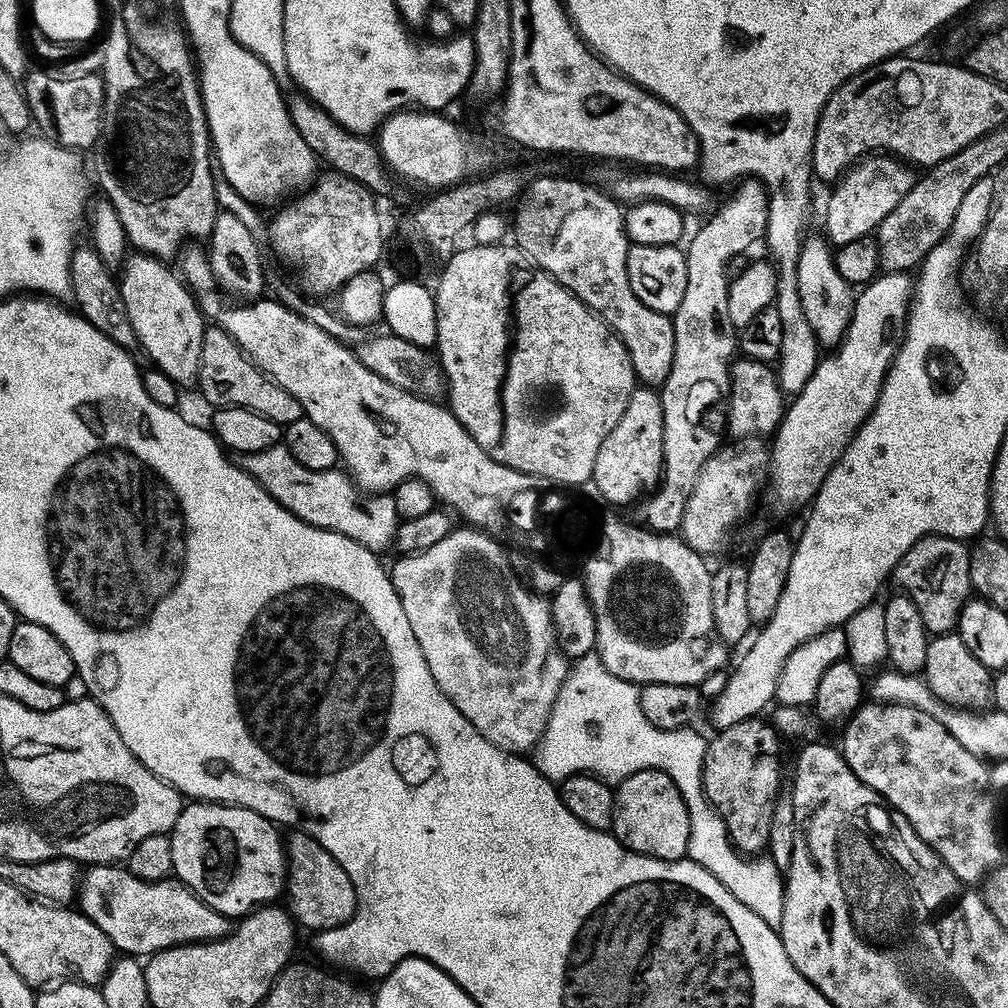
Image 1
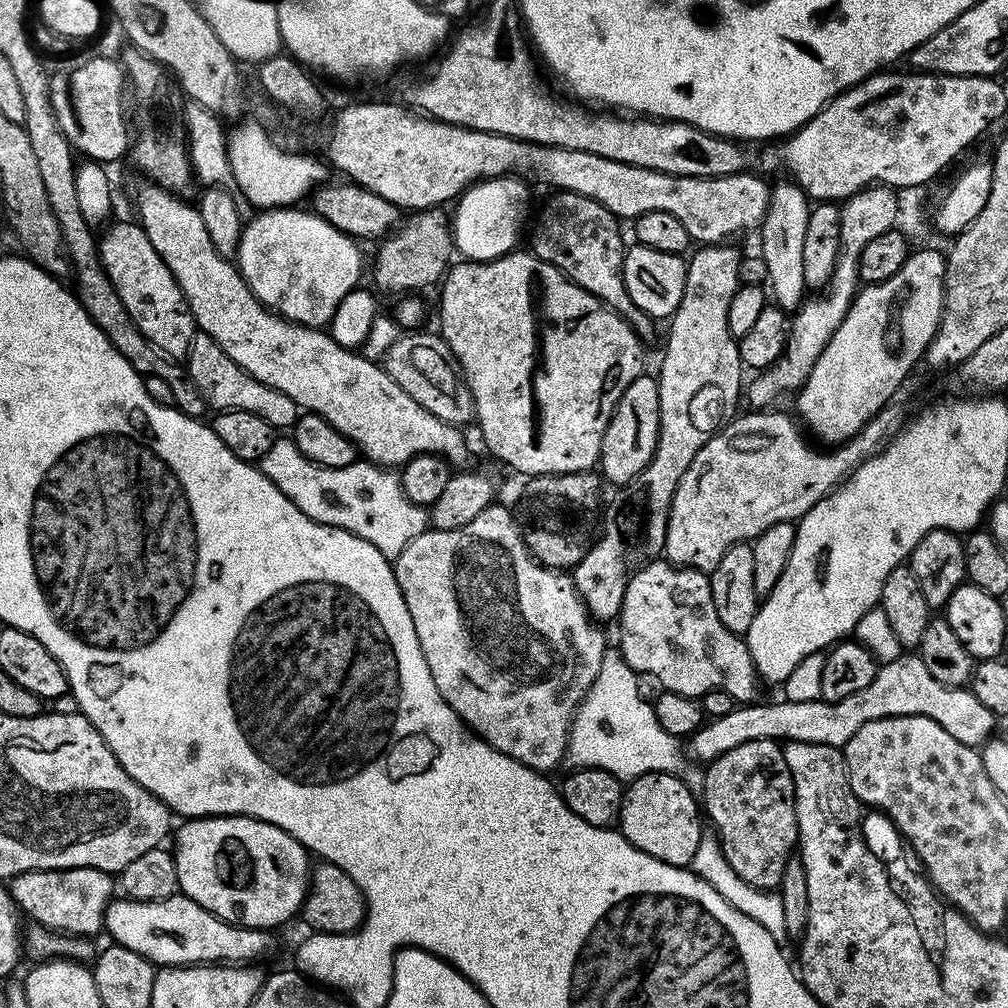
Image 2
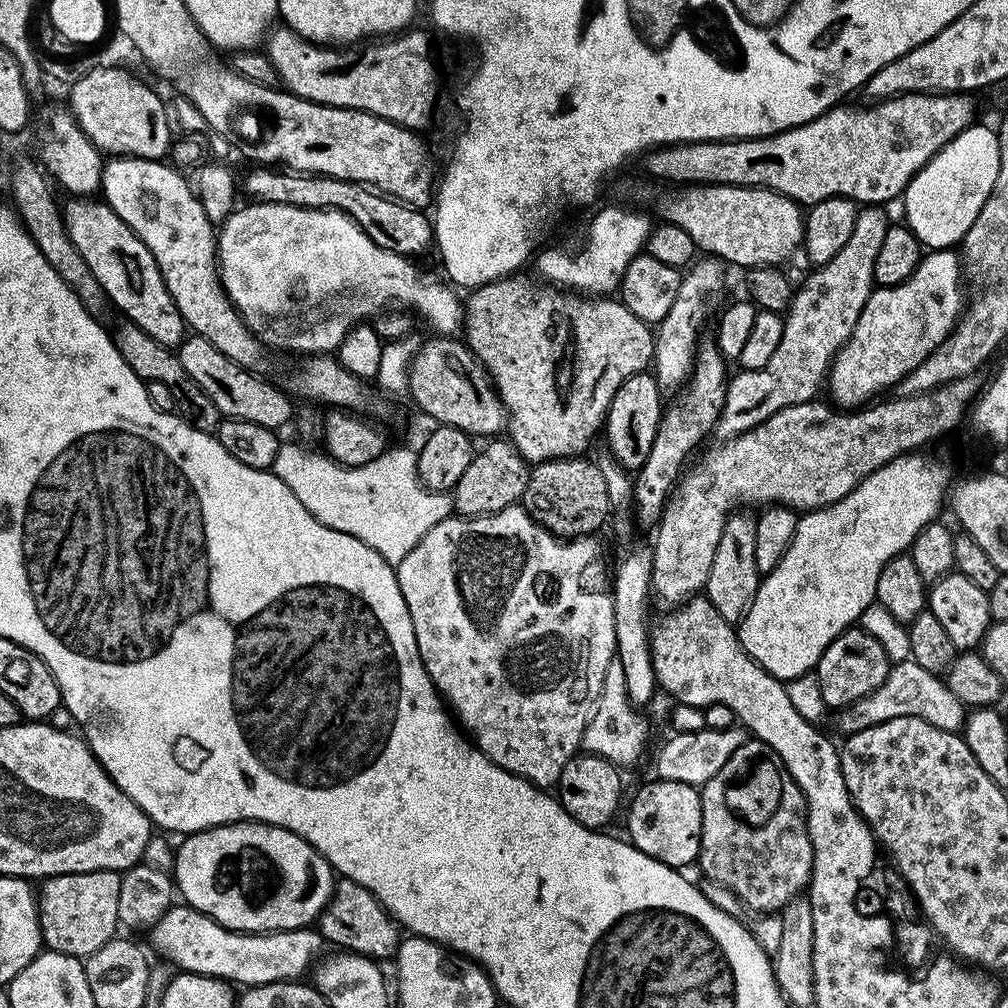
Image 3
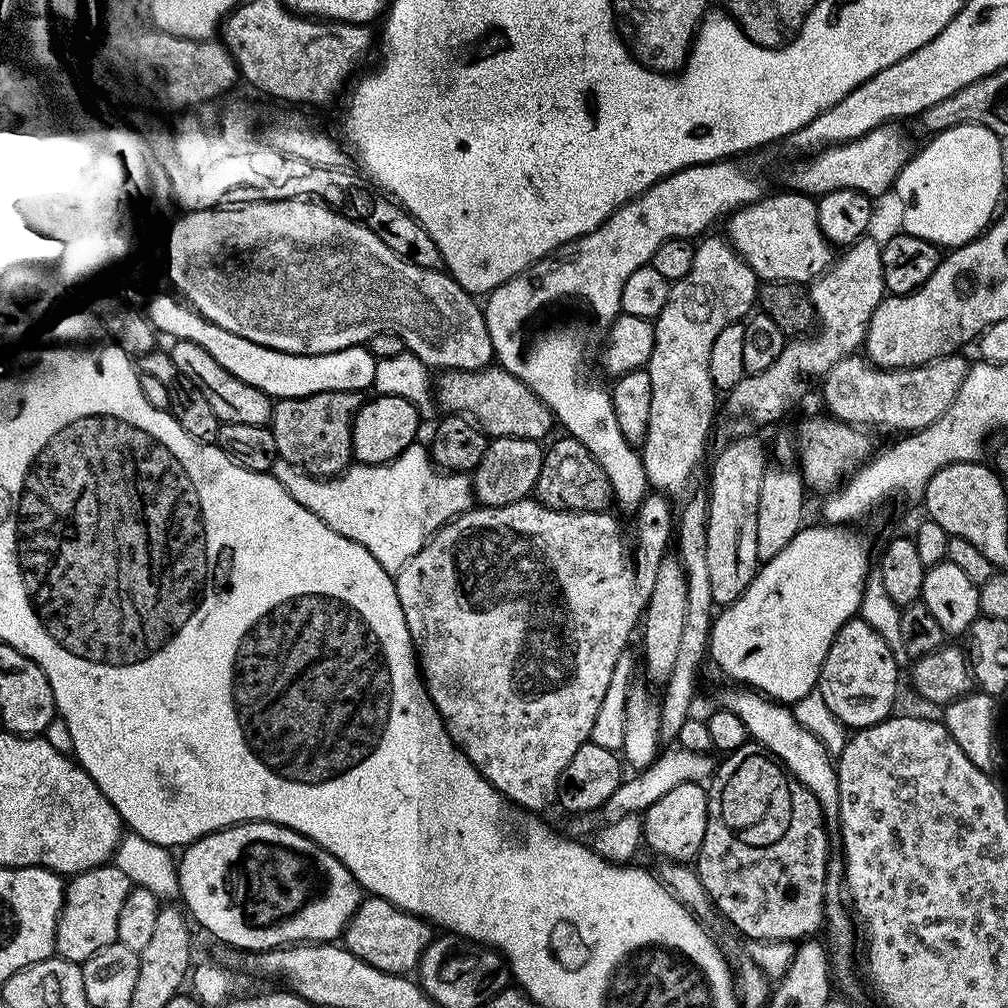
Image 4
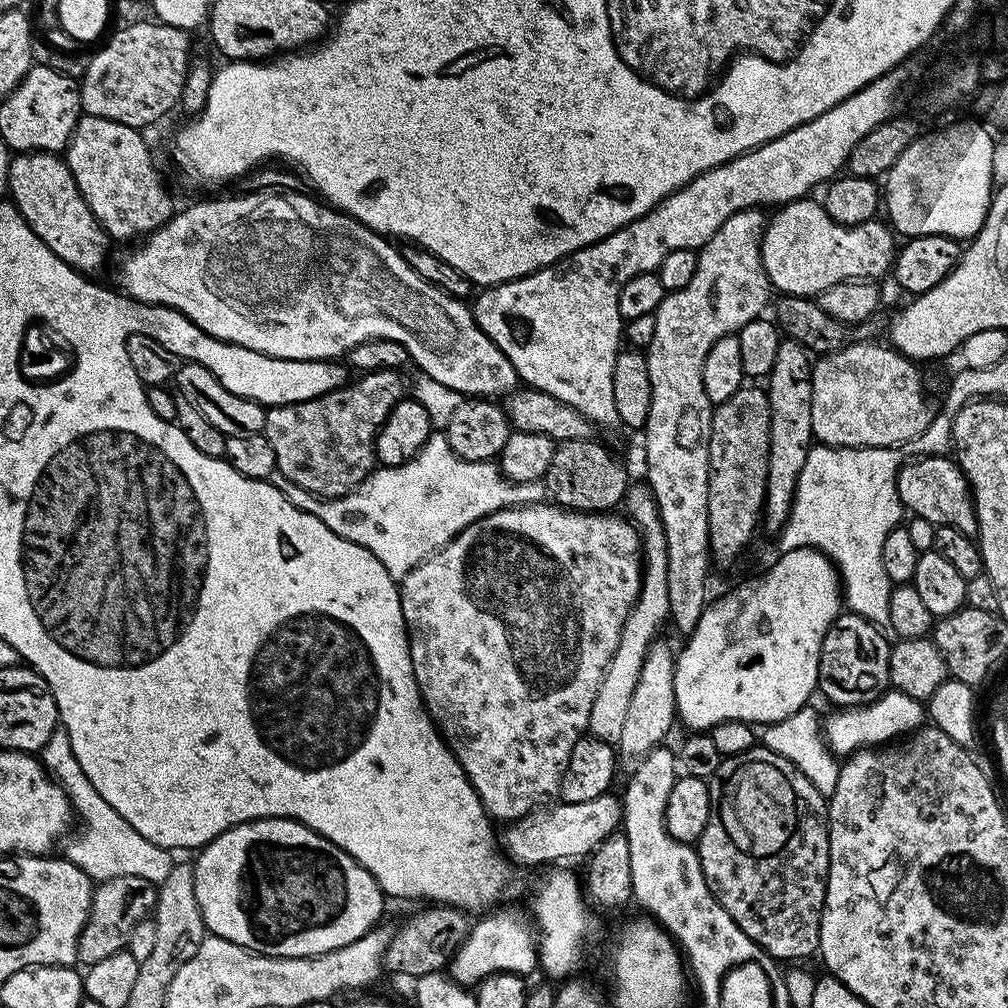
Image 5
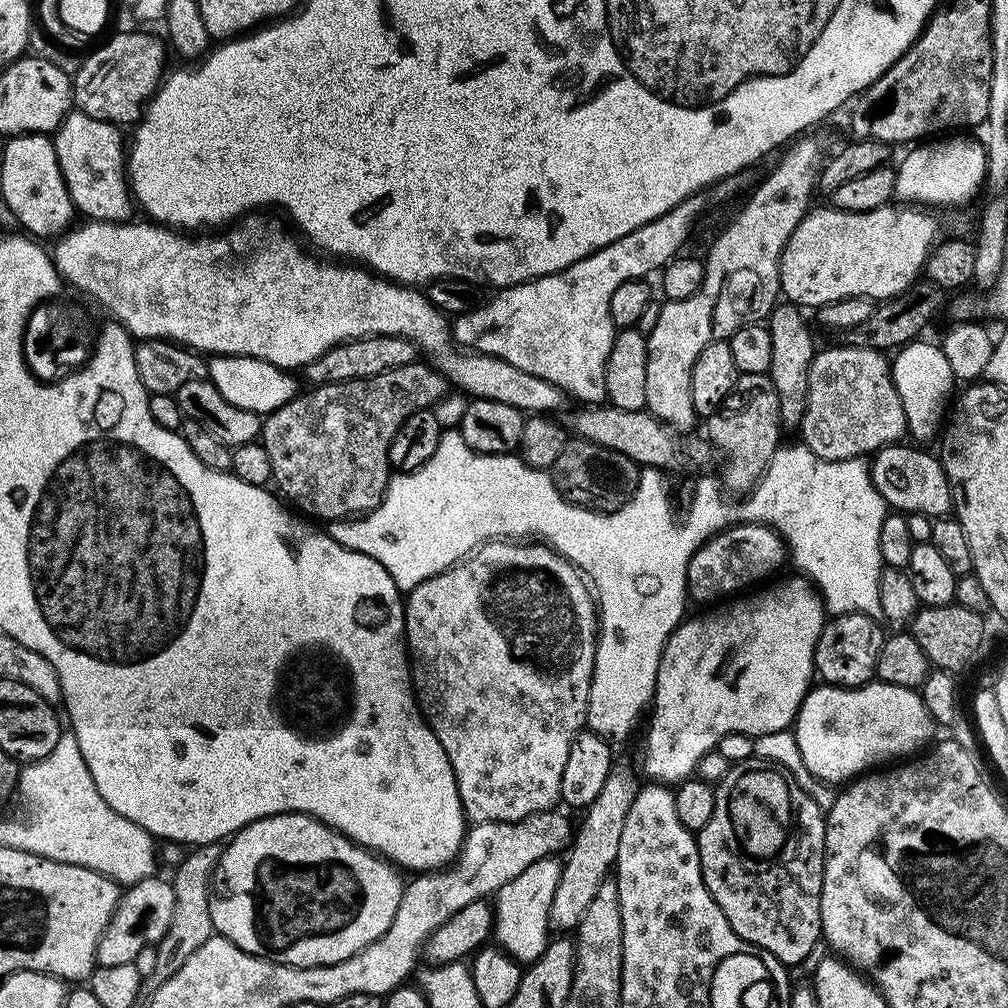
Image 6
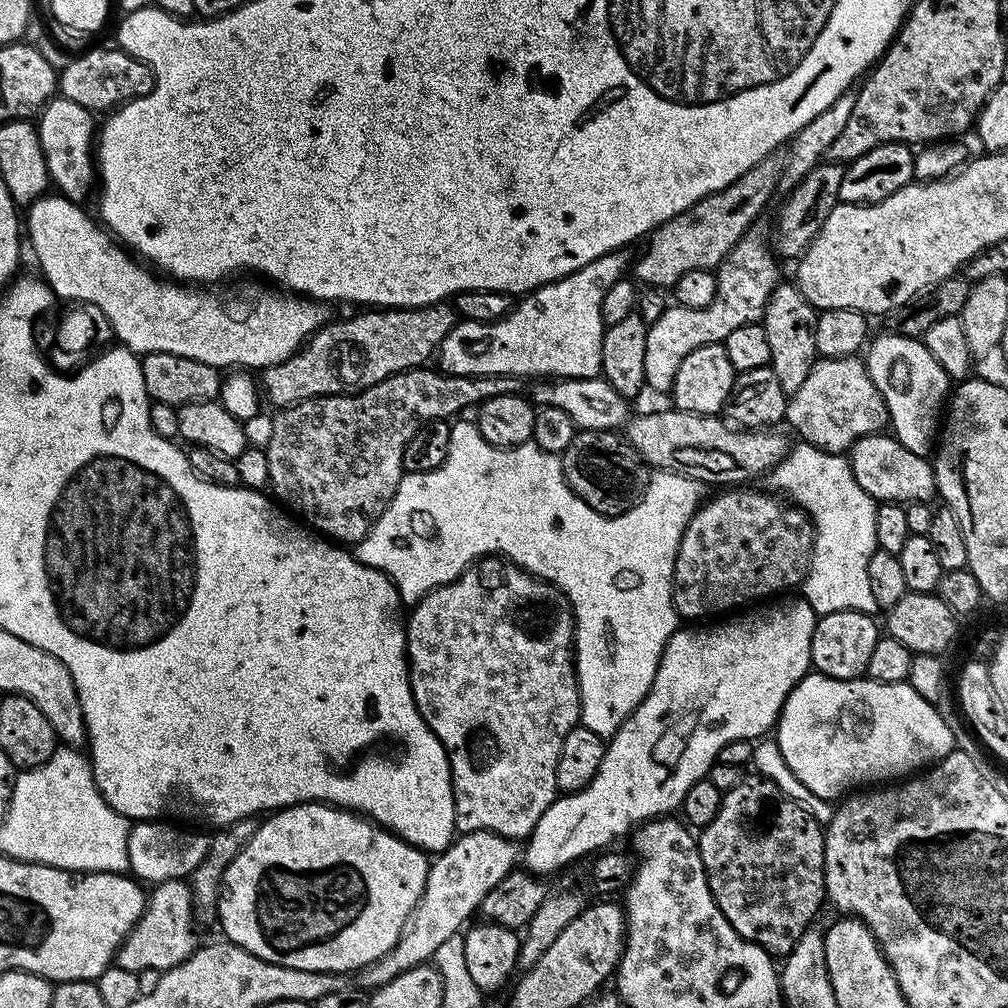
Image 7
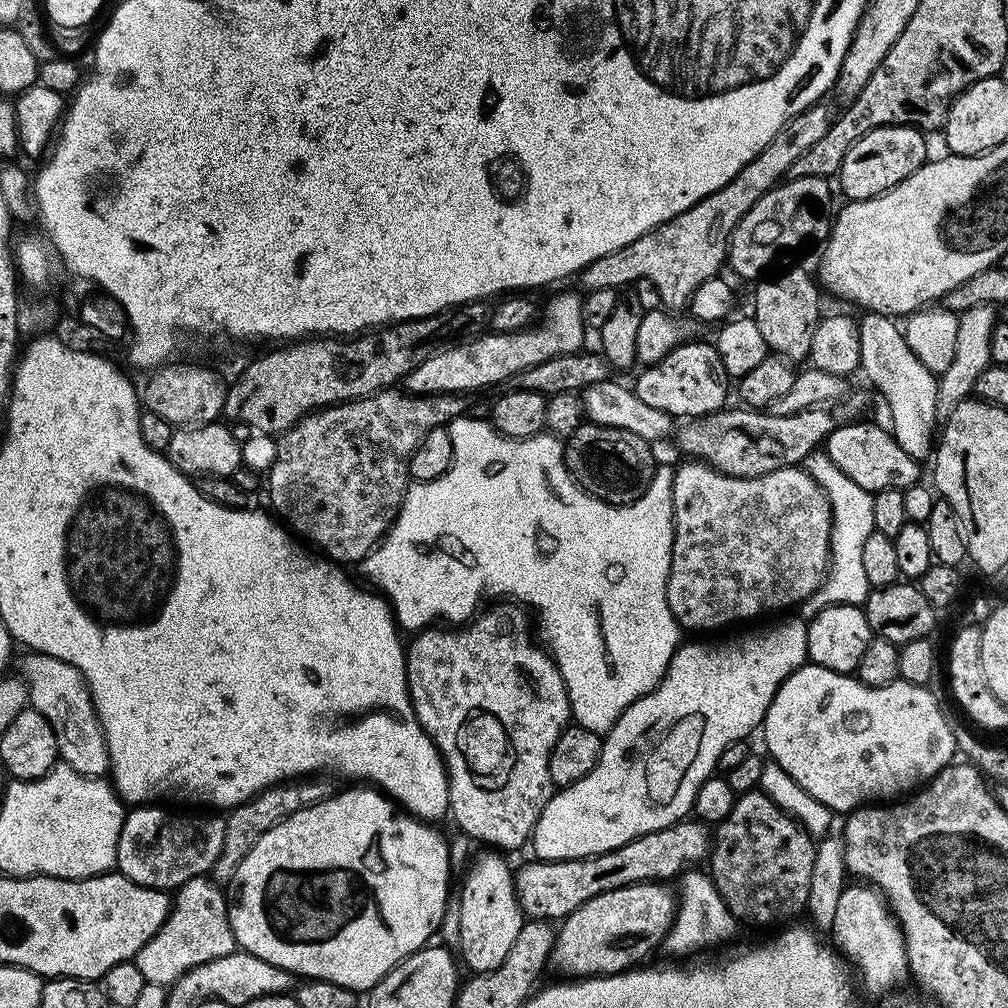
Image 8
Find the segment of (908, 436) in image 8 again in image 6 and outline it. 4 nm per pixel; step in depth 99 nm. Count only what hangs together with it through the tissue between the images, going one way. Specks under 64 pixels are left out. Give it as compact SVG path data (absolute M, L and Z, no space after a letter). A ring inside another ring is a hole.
M913 342L904 345L890 360L892 381L902 398L902 408L906 414L907 435L913 436L916 439L913 441L916 442L932 440L935 436L937 439L941 435L942 425L945 423L946 413L950 408L948 395L952 392L952 384L955 385L958 380L951 370L950 362L947 361L943 347L939 343L920 343Z

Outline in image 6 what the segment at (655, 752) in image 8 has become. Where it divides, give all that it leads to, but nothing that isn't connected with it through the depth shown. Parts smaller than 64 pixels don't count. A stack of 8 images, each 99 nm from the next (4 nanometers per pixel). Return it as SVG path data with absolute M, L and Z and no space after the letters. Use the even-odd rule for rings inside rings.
M800 574L795 575L790 577L789 580L777 579L775 581L777 584L773 588L761 587L759 590L756 590L761 590L761 592L753 591L751 594L744 594L739 598L733 599L731 603L721 603L719 606L713 607L716 609L713 612L706 613L705 616L696 616L693 620L691 618L685 619L672 631L666 646L662 650L662 658L660 659L658 674L656 675L654 703L650 708L652 721L649 722L648 733L644 736L644 772L648 775L647 779L649 781L676 786L689 779L696 772L696 767L701 758L708 752L713 751L719 745L720 739L726 734L741 732L755 738L793 727L796 711L799 710L800 704L810 691L810 685L813 683L811 680L814 680L816 643L826 623L826 609L819 591L814 587L811 580ZM547 856L534 866L522 870L518 878L506 882L494 894L494 919L492 930L499 947L511 954L521 965L527 966L546 950L550 943L548 907L554 902L554 890L558 886L561 861L556 856Z

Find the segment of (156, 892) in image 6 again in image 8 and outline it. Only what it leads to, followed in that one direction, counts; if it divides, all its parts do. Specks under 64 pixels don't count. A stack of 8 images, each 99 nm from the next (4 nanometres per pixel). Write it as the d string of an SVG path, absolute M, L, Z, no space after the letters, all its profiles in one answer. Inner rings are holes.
M207 875L190 878L175 889L166 922L158 934L154 934L154 938L150 938L150 942L138 950L134 961L138 970L142 970L144 983L168 988L178 983L192 968L211 960L226 958L231 952L237 951L228 906L225 889Z

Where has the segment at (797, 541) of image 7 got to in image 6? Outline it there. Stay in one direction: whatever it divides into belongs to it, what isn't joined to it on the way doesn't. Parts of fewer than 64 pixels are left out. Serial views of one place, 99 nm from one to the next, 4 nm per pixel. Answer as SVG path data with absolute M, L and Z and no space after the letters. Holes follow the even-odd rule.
M733 523L710 535L690 558L687 570L689 597L693 601L716 600L712 602L735 597L764 582L759 580L772 575L775 577L784 560L786 564L786 545L775 528L769 528L766 524Z

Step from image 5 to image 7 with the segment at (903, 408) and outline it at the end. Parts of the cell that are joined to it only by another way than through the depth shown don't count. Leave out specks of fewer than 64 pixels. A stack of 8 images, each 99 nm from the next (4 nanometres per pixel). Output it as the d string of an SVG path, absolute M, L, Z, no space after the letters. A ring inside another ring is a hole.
M859 355L817 359L806 382L789 395L786 424L800 435L797 437L803 443L818 446L823 452L841 454L847 453L862 437L883 433L889 427L886 402Z

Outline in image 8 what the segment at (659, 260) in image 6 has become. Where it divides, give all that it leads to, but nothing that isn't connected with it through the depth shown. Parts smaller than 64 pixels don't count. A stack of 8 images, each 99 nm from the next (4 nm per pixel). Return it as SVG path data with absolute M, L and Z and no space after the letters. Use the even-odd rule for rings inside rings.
M560 292L557 296L550 297L548 305L545 308L543 305L542 320L543 316L545 325L537 323L535 326L526 327L520 332L492 332L491 334L468 338L460 342L464 344L453 343L451 346L441 348L433 356L426 358L426 362L422 362L422 366L415 368L404 379L402 382L403 387L407 391L421 396L433 396L434 394L446 394L447 392L473 394L472 392L478 391L479 388L488 388L491 384L508 382L514 374L518 374L518 370L538 366L538 362L546 362L555 356L578 352L585 347L584 332L586 333L586 325L581 293Z

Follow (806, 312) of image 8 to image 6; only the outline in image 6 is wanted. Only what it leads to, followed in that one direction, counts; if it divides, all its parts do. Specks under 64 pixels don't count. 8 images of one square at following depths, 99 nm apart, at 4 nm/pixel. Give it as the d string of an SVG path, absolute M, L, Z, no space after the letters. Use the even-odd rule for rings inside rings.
M780 302L772 309L772 315L767 321L774 349L767 374L774 382L774 390L778 390L780 423L785 429L792 428L792 430L799 429L806 414L806 398L810 390L810 366L818 351L818 344L812 341L808 320L803 315L807 316L797 305Z

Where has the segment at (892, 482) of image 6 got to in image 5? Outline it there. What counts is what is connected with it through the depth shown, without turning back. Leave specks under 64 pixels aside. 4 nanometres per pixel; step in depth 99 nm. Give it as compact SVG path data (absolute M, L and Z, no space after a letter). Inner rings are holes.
M925 455L923 458L916 458L913 464L905 463L896 473L896 489L905 509L912 516L921 516L926 518L926 522L937 526L954 526L970 537L977 535L972 488L955 459L947 455Z

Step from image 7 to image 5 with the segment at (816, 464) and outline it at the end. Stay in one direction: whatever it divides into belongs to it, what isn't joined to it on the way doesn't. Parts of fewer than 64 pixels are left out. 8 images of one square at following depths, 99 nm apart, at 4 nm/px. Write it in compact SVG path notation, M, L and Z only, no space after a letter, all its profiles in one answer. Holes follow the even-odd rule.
M822 443L809 448L790 518L778 534L783 551L817 548L828 557L842 581L847 611L857 612L877 626L890 622L890 594L894 587L882 567L882 546L886 534L906 516L896 489L896 473L902 467L900 452L899 447L838 448Z

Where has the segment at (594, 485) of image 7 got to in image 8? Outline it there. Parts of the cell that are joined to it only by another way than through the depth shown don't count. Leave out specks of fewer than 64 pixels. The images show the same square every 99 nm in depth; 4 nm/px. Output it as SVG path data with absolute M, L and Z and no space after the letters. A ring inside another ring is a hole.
M585 422L564 444L564 465L573 480L584 491L605 500L608 504L633 504L650 486L658 461L652 453L653 445L647 440L630 434L630 430L618 430L614 426L602 426Z

